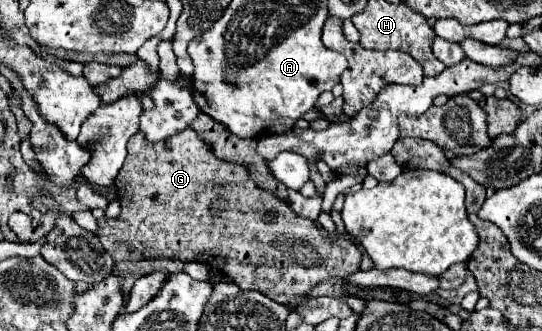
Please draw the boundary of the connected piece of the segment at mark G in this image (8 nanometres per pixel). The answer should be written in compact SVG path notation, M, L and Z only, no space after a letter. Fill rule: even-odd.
M187 129L187 131L181 131L177 135L173 135L173 139L167 139L165 143L145 143L145 139L141 137L141 133L133 135L133 139L129 139L127 143L127 159L125 159L125 165L121 167L117 179L115 179L115 185L117 185L117 191L119 191L119 201L121 201L121 215L117 219L99 219L99 241L103 243L105 251L111 253L115 259L131 259L131 261L137 261L137 259L153 259L153 257L173 257L173 259L181 259L181 261L201 261L213 269L219 269L223 271L233 283L237 283L241 289L257 289L261 293L265 293L267 297L271 297L273 301L277 303L299 303L311 287L315 287L317 283L325 281L327 277L347 277L351 275L353 271L359 269L361 265L361 251L357 249L357 245L347 239L345 235L333 235L329 237L329 233L319 227L315 221L311 219L303 219L299 215L293 213L293 209L289 207L287 201L281 201L279 197L275 197L271 191L265 191L261 189L249 175L247 167L241 165L241 163L231 163L231 161L223 161L219 159L211 145L207 145L193 129Z

